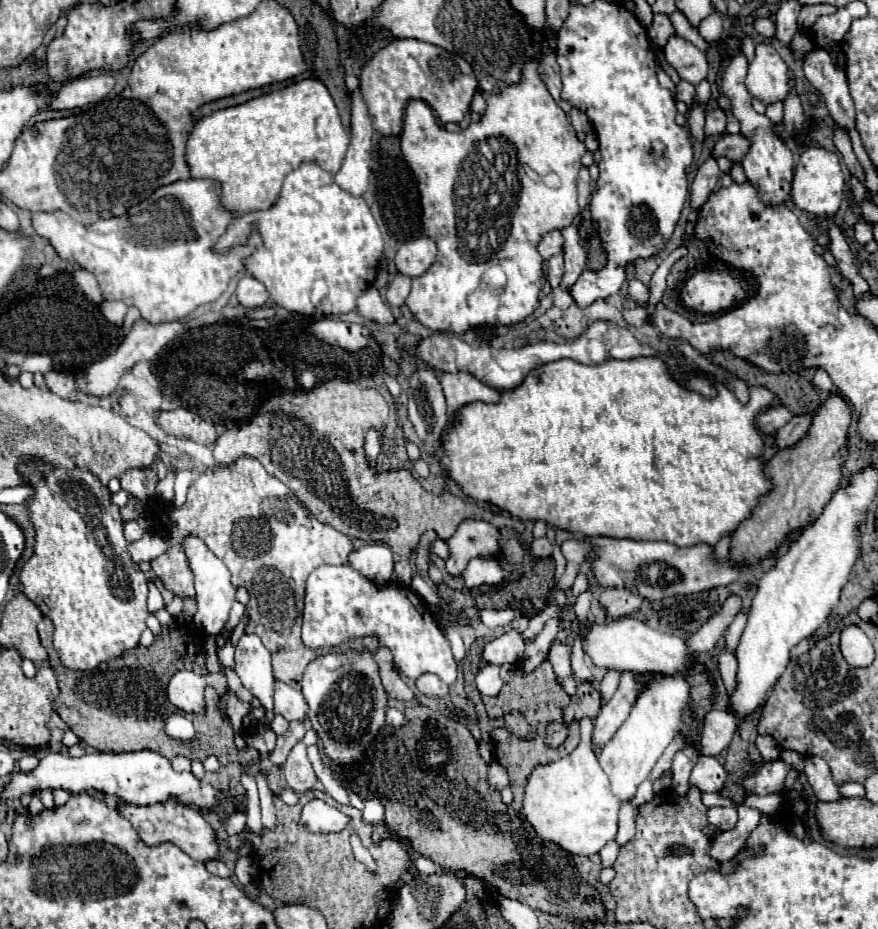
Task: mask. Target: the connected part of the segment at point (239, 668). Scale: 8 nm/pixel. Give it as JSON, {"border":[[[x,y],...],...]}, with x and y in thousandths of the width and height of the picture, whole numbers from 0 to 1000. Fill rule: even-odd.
{"border":[[[285,681],[276,684],[269,694],[267,705],[267,722],[271,724],[276,737],[287,744],[289,750],[296,752],[296,757],[303,761],[303,774],[295,778],[293,785],[305,785],[312,772],[310,767],[310,716],[308,716],[308,701],[298,694],[296,686]]]}

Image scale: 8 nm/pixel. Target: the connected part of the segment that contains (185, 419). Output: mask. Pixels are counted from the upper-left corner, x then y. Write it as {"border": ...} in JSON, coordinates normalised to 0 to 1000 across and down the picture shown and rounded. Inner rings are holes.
{"border":[[[203,438],[196,442],[180,442],[178,447],[180,460],[189,468],[198,468],[203,473],[219,473],[230,479],[241,479],[246,475],[246,462],[241,455],[235,455],[223,445]]]}

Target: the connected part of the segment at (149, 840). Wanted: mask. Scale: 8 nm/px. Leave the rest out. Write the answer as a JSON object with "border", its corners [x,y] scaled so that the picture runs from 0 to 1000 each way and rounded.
{"border":[[[189,862],[189,867],[164,867],[164,869],[137,864],[134,875],[153,888],[164,910],[173,912],[194,905],[203,910],[212,920],[221,922],[223,927],[232,929],[239,925],[248,925],[248,907],[241,890],[232,884],[230,875],[226,875],[226,871],[216,871],[216,867],[203,867],[203,862]]]}

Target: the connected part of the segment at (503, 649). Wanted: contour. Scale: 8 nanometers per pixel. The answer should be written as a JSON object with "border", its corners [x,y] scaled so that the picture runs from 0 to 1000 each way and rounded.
{"border":[[[581,679],[574,681],[569,686],[565,686],[563,690],[558,690],[551,696],[551,712],[569,712],[572,716],[585,716],[595,709],[597,705],[597,688],[590,679]]]}

